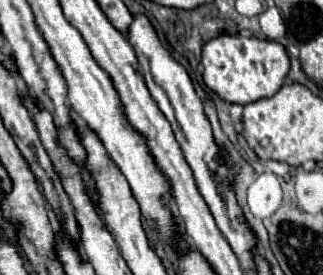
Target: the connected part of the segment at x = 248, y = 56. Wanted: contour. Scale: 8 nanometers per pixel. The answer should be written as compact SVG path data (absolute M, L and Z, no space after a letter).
M221 34L203 46L203 82L227 102L249 104L273 96L289 72L289 56L279 42L243 37L240 34Z

